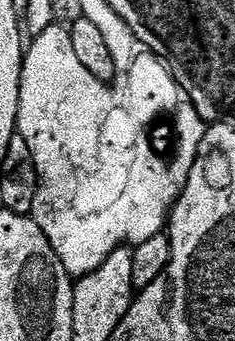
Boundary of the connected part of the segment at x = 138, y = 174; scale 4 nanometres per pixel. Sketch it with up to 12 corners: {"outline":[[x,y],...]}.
{"outline":[[65,27],[22,62],[32,216],[74,278],[161,233],[200,118],[149,50],[122,97]]}

